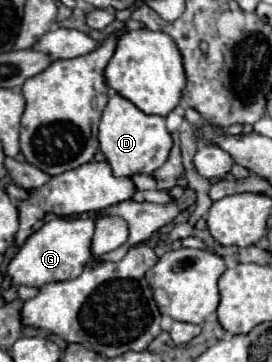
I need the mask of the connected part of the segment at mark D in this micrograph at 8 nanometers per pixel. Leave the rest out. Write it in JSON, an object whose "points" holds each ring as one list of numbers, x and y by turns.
{"points":[[114,93,100,119,98,141,99,150,106,155,114,175,132,177,136,173,154,173,164,165,172,149,172,137,166,129,166,119,160,115,146,115,134,103]]}

